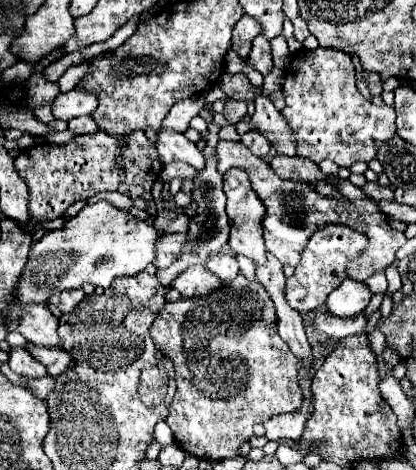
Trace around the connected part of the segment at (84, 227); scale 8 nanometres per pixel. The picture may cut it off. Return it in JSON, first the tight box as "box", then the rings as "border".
{"box":[18,202,164,302],"border":[[[96,202],[70,218],[62,230],[46,232],[32,244],[28,266],[18,284],[22,302],[46,302],[50,294],[64,288],[80,288],[84,282],[108,288],[116,276],[134,276],[156,258],[156,244],[164,234],[150,218],[138,218],[110,202]]]}

